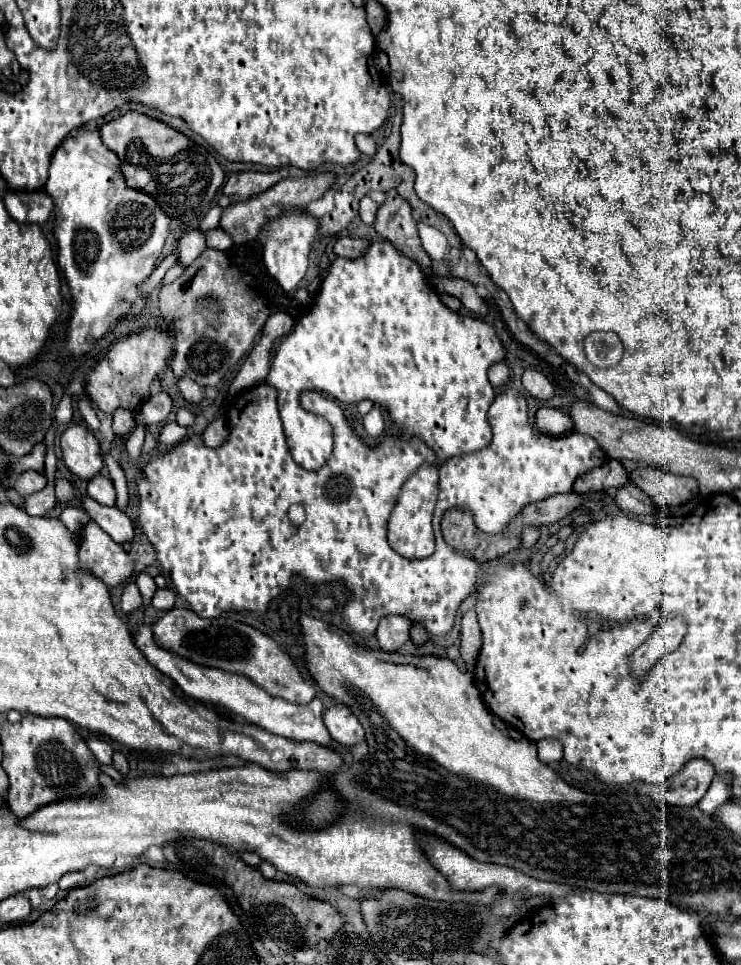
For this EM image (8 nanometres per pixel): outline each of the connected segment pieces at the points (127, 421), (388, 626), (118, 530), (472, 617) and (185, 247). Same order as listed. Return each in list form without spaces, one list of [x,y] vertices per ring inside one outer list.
[[[117,409],[117,413],[113,413],[113,431],[117,437],[125,437],[133,431],[135,427],[135,419],[133,413],[127,409]]]
[[[387,615],[379,621],[377,627],[377,639],[379,647],[385,651],[397,651],[401,645],[409,639],[409,629],[411,629],[409,617],[403,615]]]
[[[81,497],[87,515],[117,543],[131,543],[135,539],[134,527],[129,517],[116,507],[103,507],[91,497]]]
[[[471,609],[461,619],[461,657],[467,663],[467,671],[473,671],[479,649],[481,649],[481,629],[475,611]]]
[[[195,227],[185,229],[181,239],[177,241],[175,253],[177,253],[177,263],[189,267],[203,251],[207,249],[207,233]]]

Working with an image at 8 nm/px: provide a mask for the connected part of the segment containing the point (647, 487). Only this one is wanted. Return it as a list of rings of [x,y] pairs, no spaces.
[[[637,467],[629,473],[629,481],[645,491],[655,505],[677,507],[699,495],[697,481],[691,477],[679,477],[659,467]]]

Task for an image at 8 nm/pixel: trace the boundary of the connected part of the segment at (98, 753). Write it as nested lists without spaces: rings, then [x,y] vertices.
[[[91,739],[87,745],[93,749],[95,757],[97,757],[103,765],[111,765],[111,763],[113,763],[113,749],[111,749],[111,745],[109,745],[107,741]]]

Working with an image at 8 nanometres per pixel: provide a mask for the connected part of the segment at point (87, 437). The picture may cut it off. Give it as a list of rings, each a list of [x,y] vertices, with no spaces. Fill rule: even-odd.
[[[71,425],[61,435],[61,453],[65,467],[81,479],[89,481],[103,467],[103,455],[99,443],[95,435],[83,425]]]

